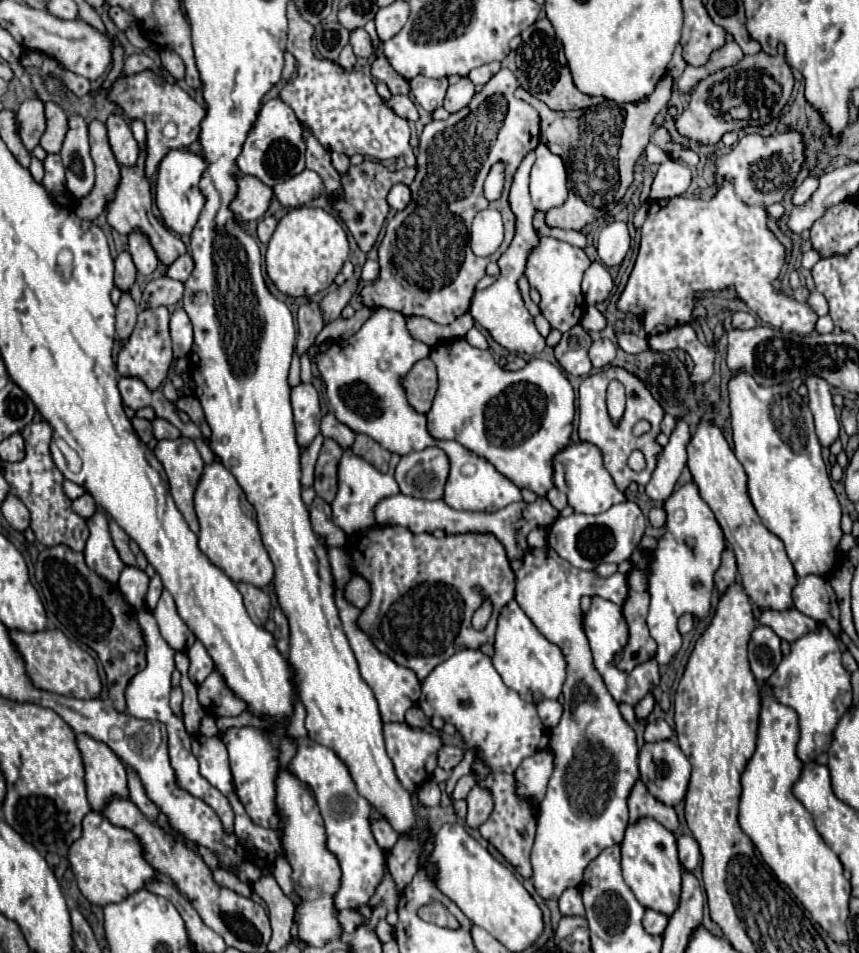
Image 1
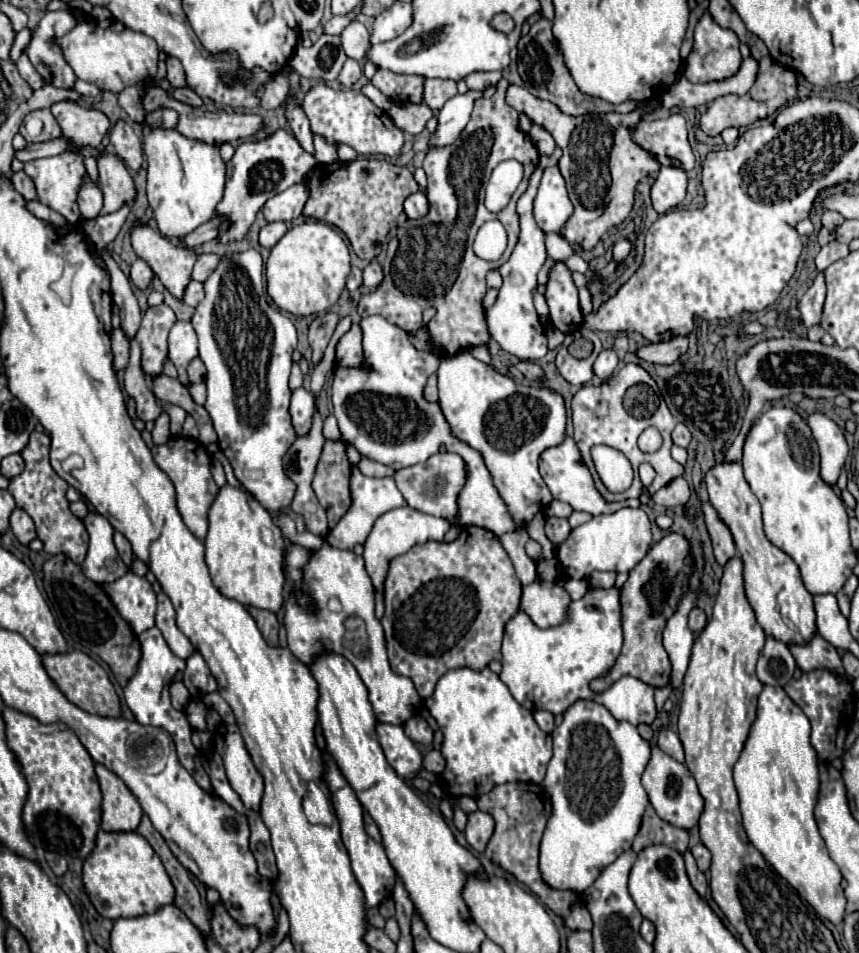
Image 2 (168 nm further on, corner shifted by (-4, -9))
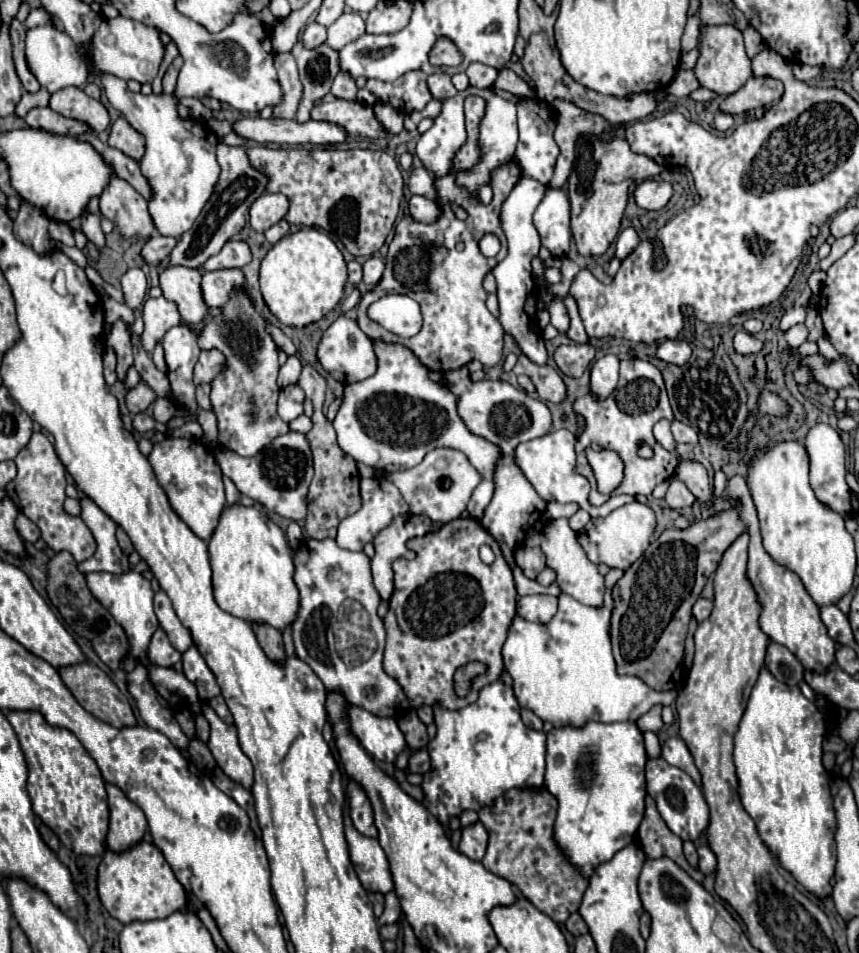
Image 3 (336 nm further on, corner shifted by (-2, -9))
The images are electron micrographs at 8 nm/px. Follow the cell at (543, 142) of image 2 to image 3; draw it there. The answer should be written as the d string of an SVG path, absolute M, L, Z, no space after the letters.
M519 100L517 102L517 124L519 124L519 142L513 156L513 162L517 162L521 176L529 176L533 180L539 180L541 184L547 184L553 178L555 162L559 156L559 146L553 138L553 132L557 128L557 120L553 114L547 114L547 102L545 100Z

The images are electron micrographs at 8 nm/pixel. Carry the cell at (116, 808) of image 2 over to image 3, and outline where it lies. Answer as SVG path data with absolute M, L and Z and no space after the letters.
M107 784L111 824L107 832L107 848L111 852L125 852L143 840L147 832L145 814L133 804L117 786Z

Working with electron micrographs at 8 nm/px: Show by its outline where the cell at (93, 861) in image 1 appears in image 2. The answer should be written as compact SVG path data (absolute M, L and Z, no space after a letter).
M99 830L91 856L83 862L83 886L103 918L133 918L151 914L173 902L173 884L153 852L151 844L137 832L105 832Z

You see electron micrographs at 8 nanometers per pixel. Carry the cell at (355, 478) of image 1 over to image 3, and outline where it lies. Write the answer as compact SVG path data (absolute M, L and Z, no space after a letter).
M361 478L361 498L361 508L353 516L347 516L337 530L335 540L345 550L363 550L363 546L367 542L373 542L375 534L381 532L387 524L391 524L395 516L403 516L409 512L409 504L403 500L401 492L395 488L395 484L385 478Z

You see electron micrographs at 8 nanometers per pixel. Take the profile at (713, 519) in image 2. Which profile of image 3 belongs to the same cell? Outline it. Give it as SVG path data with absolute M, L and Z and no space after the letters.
M683 458L675 470L675 478L681 480L697 496L701 504L713 500L713 490L709 486L709 476L703 464Z

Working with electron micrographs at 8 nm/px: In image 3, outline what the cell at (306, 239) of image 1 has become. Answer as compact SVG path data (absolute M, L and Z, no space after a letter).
M303 226L283 236L261 262L261 294L271 314L285 326L303 328L321 320L343 298L347 268L343 254L325 230Z

